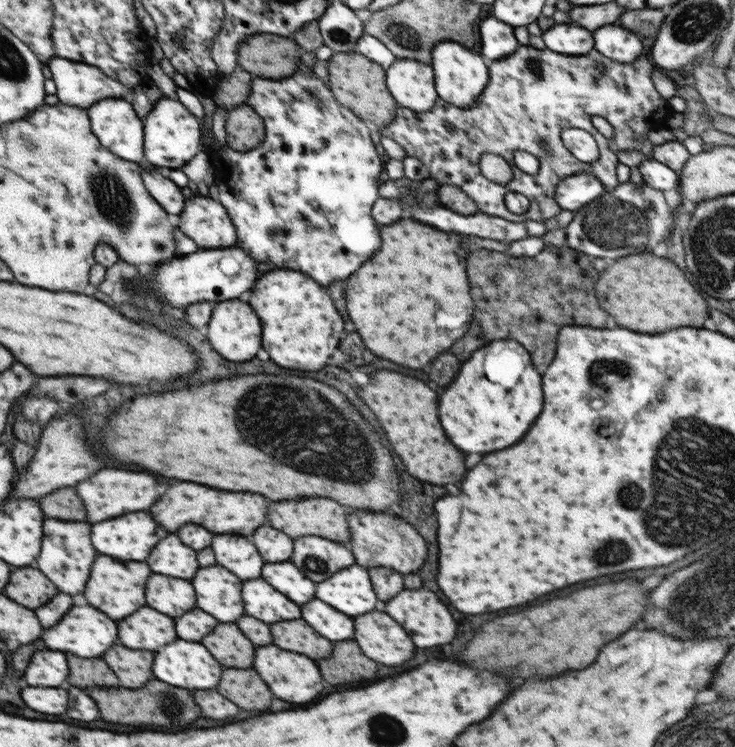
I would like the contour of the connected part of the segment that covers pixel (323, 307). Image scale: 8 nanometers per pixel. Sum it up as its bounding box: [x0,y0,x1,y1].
[248,268,344,372]

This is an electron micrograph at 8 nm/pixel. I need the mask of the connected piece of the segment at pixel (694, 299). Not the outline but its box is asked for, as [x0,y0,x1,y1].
[595,252,708,334]

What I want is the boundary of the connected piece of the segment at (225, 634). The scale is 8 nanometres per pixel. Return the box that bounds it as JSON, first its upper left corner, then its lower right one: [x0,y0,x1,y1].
[202,624,254,668]

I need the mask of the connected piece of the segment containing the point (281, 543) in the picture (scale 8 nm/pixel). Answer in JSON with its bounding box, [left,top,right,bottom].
[252,526,292,562]

